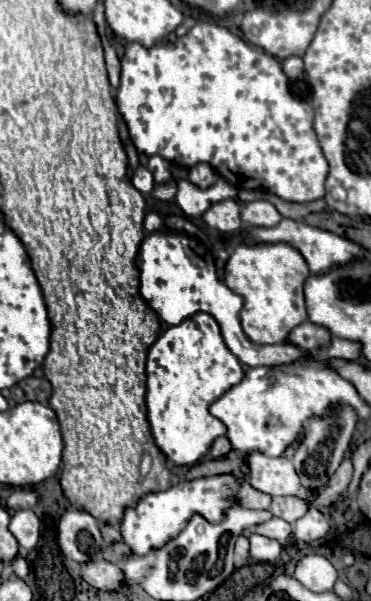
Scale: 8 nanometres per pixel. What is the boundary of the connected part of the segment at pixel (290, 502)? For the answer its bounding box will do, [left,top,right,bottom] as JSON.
[270,496,308,524]

